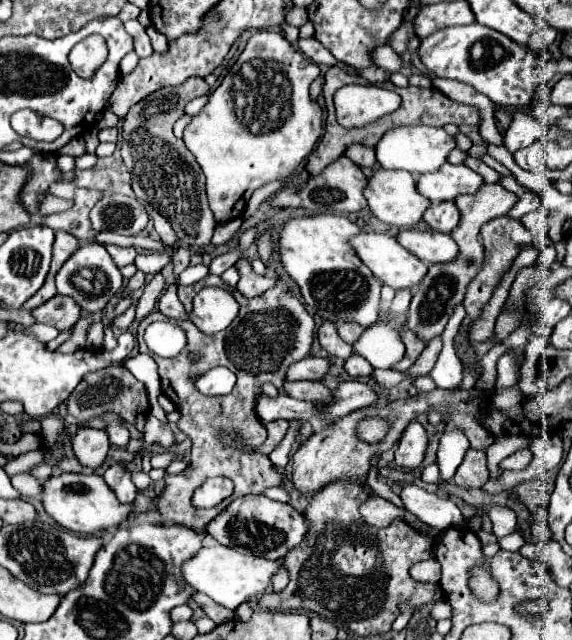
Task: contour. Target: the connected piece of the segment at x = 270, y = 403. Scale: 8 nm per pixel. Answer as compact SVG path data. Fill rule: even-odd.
M261 392L255 396L255 416L261 424L267 424L275 418L301 418L303 422L309 422L315 428L315 432L319 432L321 426L327 424L327 418L319 416L313 408L315 404L303 404L301 400L295 400L287 394L271 398Z

